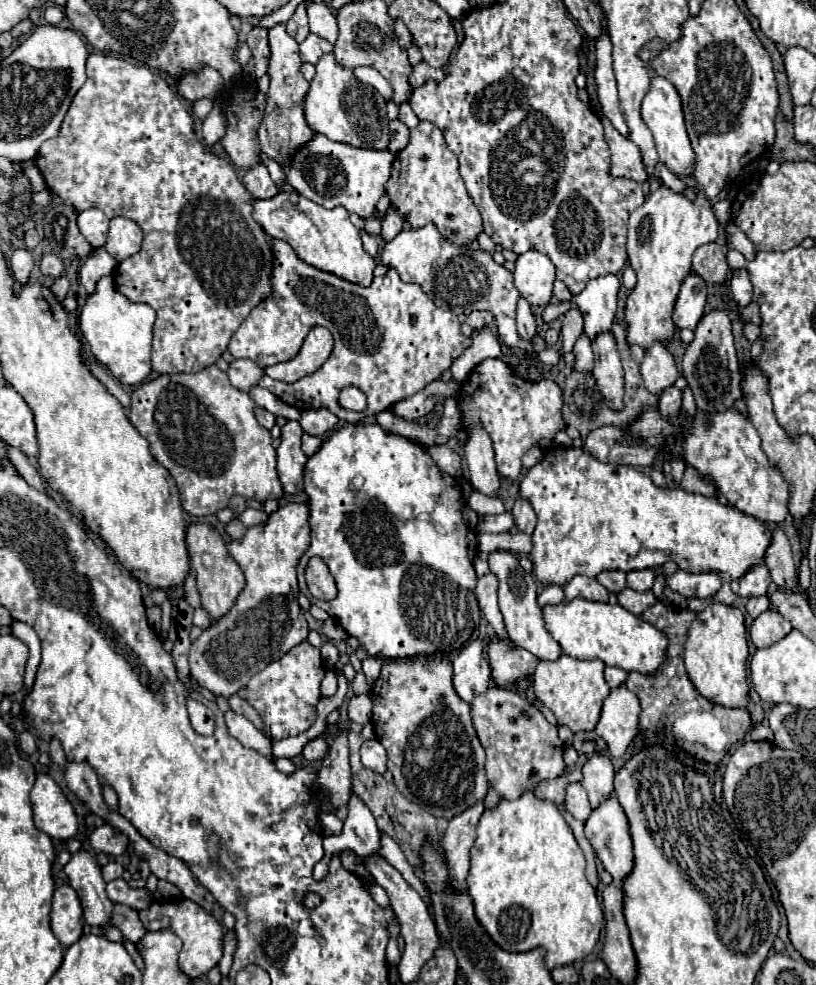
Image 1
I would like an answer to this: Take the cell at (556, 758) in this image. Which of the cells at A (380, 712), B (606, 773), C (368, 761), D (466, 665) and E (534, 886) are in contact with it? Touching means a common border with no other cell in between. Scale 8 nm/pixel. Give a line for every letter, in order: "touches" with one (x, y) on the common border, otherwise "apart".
A: touches (481, 745)
B: apart
C: apart
D: touches (480, 693)
E: touches (517, 797)

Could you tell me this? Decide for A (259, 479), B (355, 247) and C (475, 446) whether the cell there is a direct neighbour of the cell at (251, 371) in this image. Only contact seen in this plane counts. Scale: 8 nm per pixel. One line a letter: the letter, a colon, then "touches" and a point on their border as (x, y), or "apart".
A: touches (234, 386)
B: apart
C: apart

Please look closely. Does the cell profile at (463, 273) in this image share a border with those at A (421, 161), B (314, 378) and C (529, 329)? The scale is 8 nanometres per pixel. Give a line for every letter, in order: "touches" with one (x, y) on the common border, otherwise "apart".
A: touches (440, 233)
B: touches (423, 291)
C: touches (516, 324)

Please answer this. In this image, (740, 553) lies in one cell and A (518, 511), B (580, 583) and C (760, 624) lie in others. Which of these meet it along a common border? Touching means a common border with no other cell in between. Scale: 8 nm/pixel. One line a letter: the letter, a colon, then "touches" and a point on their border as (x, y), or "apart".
A: touches (533, 510)
B: touches (579, 574)
C: apart

